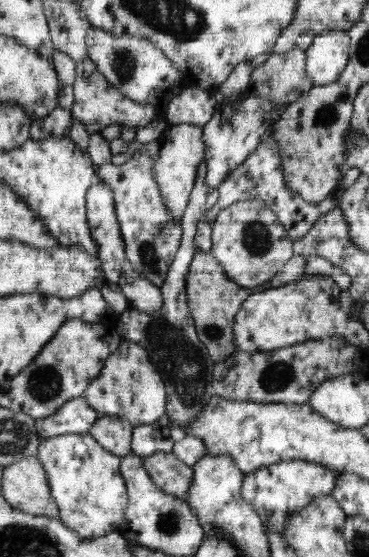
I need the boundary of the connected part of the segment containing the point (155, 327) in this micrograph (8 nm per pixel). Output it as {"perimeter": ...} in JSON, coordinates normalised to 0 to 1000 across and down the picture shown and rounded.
{"perimeter":[[[556,289],[537,294],[534,307],[526,339],[520,339],[507,373],[488,397],[496,415],[491,440],[472,470],[461,476],[444,512],[434,517],[442,530],[436,555],[417,564],[390,564],[369,553],[341,553],[306,575],[331,607],[382,619],[404,634],[409,650],[420,655],[447,691],[453,707],[447,749],[474,763],[474,770],[499,770],[512,759],[528,758],[547,732],[583,709],[572,686],[583,652],[569,645],[564,628],[539,610],[507,542],[504,496],[512,476],[526,465],[526,454],[531,454],[534,400],[569,372],[580,372],[596,345],[591,338],[564,334]]]}

